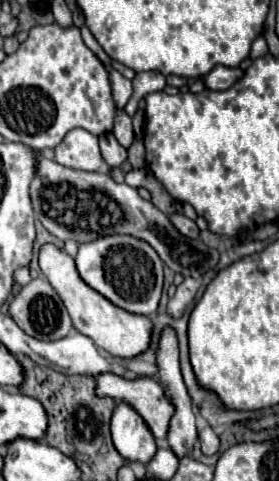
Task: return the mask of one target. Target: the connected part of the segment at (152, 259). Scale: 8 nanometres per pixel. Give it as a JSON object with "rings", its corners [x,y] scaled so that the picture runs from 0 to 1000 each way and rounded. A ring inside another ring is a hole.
{"rings":[[[448,486],[369,491],[362,499],[290,507],[262,541],[305,590],[412,636],[513,657],[548,657],[563,649],[584,603],[584,541],[563,532],[563,524],[548,524],[548,516],[534,516],[534,507],[520,507],[520,499]]]}

